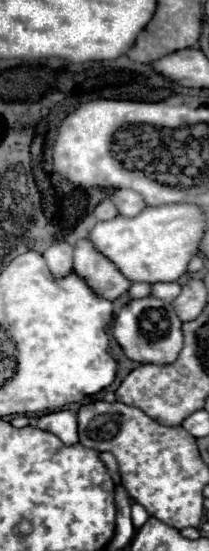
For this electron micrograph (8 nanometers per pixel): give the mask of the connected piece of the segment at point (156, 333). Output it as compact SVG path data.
M152 295L134 299L128 305L124 305L120 309L118 317L114 319L112 335L124 349L126 357L132 361L138 361L138 363L156 363L156 365L174 363L184 345L182 321L174 313L172 305L164 303L162 299L156 299Z

